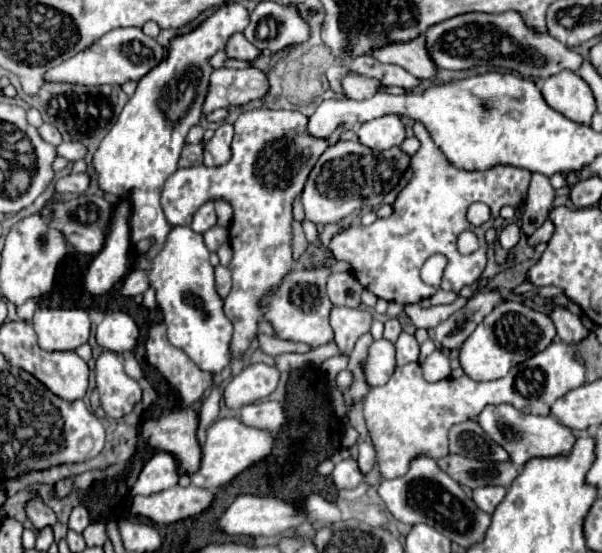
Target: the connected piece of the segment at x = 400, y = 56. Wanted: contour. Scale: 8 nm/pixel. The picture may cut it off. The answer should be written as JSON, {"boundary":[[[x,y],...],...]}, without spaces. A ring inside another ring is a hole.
{"boundary":[[[422,34],[408,42],[396,42],[396,44],[386,44],[386,46],[374,48],[368,54],[374,56],[378,62],[402,66],[416,78],[430,80],[436,72],[436,66],[432,64],[432,60],[428,60],[428,52],[424,52],[424,36]]]}

